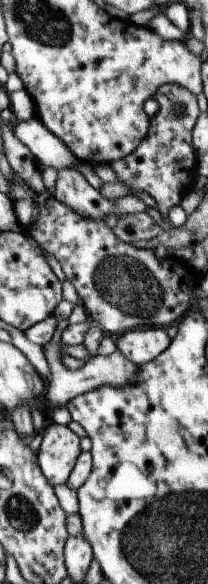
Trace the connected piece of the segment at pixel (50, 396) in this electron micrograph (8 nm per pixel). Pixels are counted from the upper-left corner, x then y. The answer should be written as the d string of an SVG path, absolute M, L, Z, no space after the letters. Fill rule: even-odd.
M60 319L56 322L56 326L51 339L42 346L42 353L46 359L49 368L49 379L45 379L46 390L44 391L43 405L54 409L59 405L65 405L70 399L82 393L96 390L101 386L111 386L112 388L120 388L130 386L136 381L138 375L138 367L127 361L117 350L107 356L89 356L86 358L83 367L78 370L67 369L61 363L61 355L59 352L60 335L67 327L67 319Z

